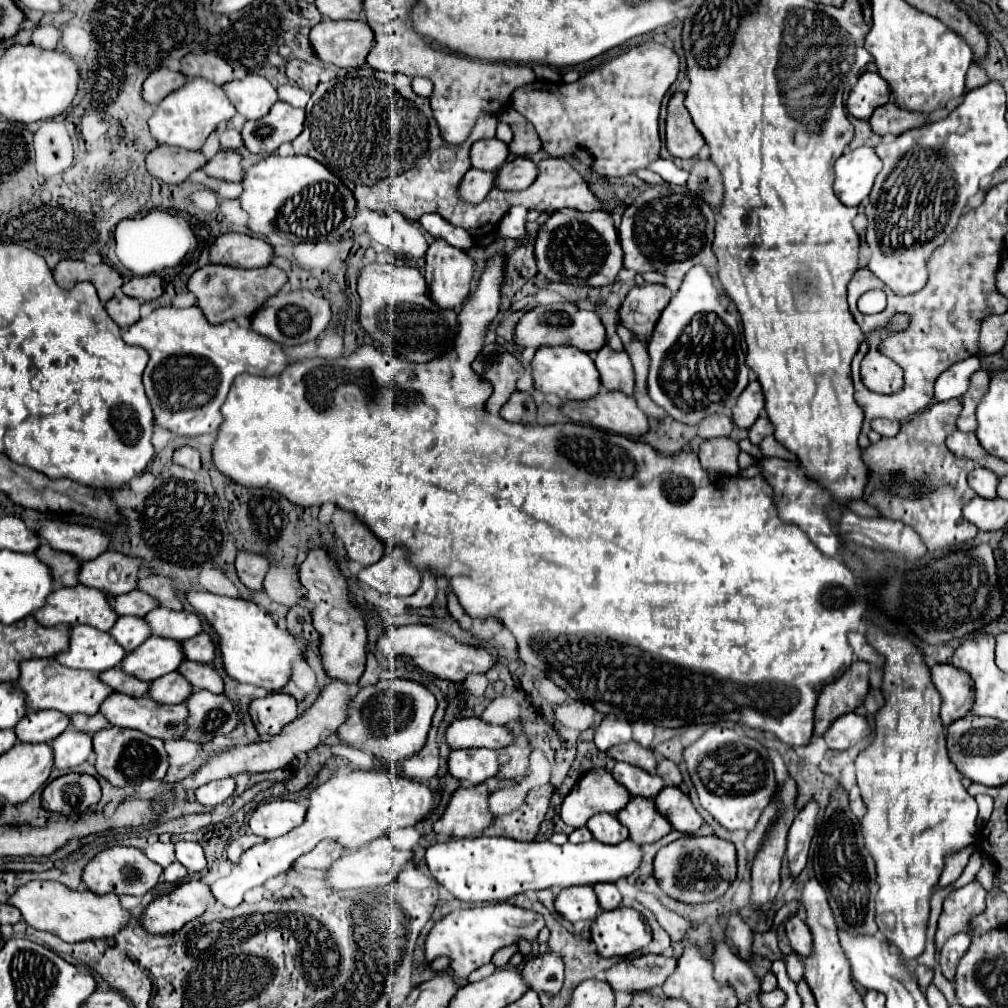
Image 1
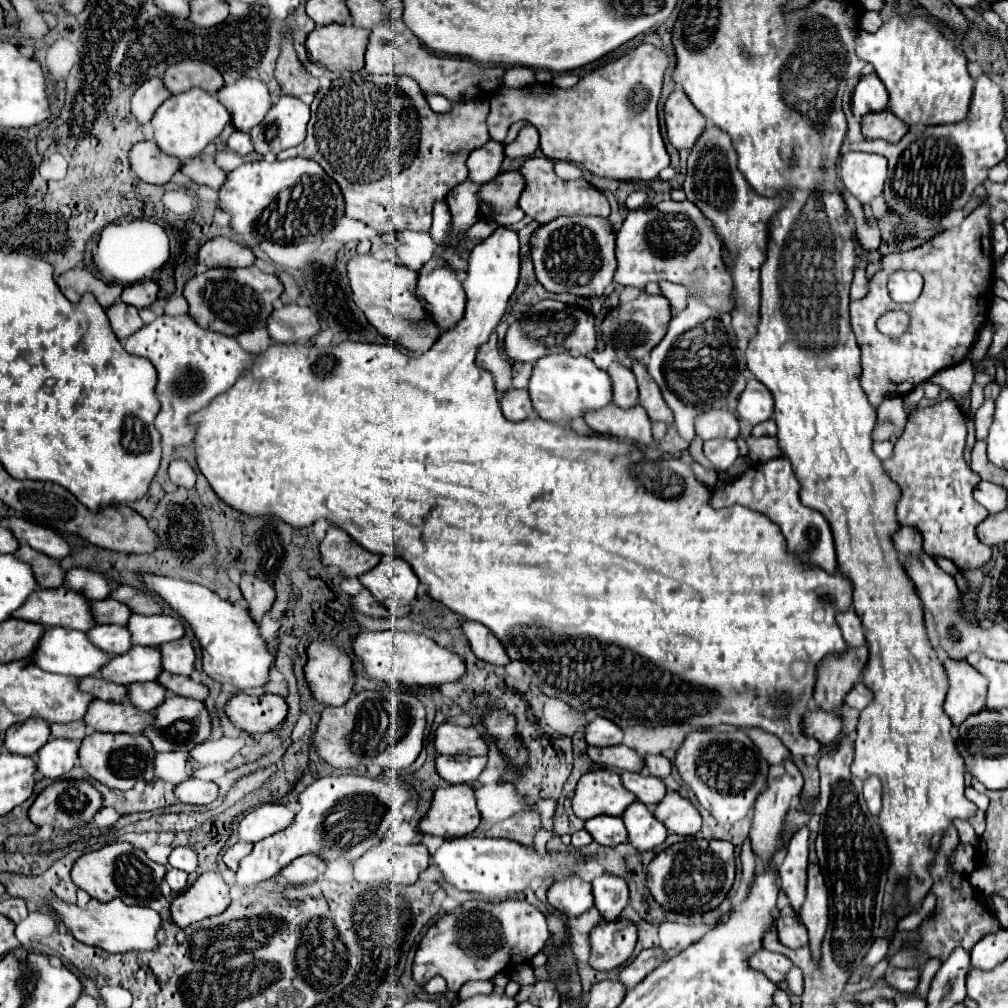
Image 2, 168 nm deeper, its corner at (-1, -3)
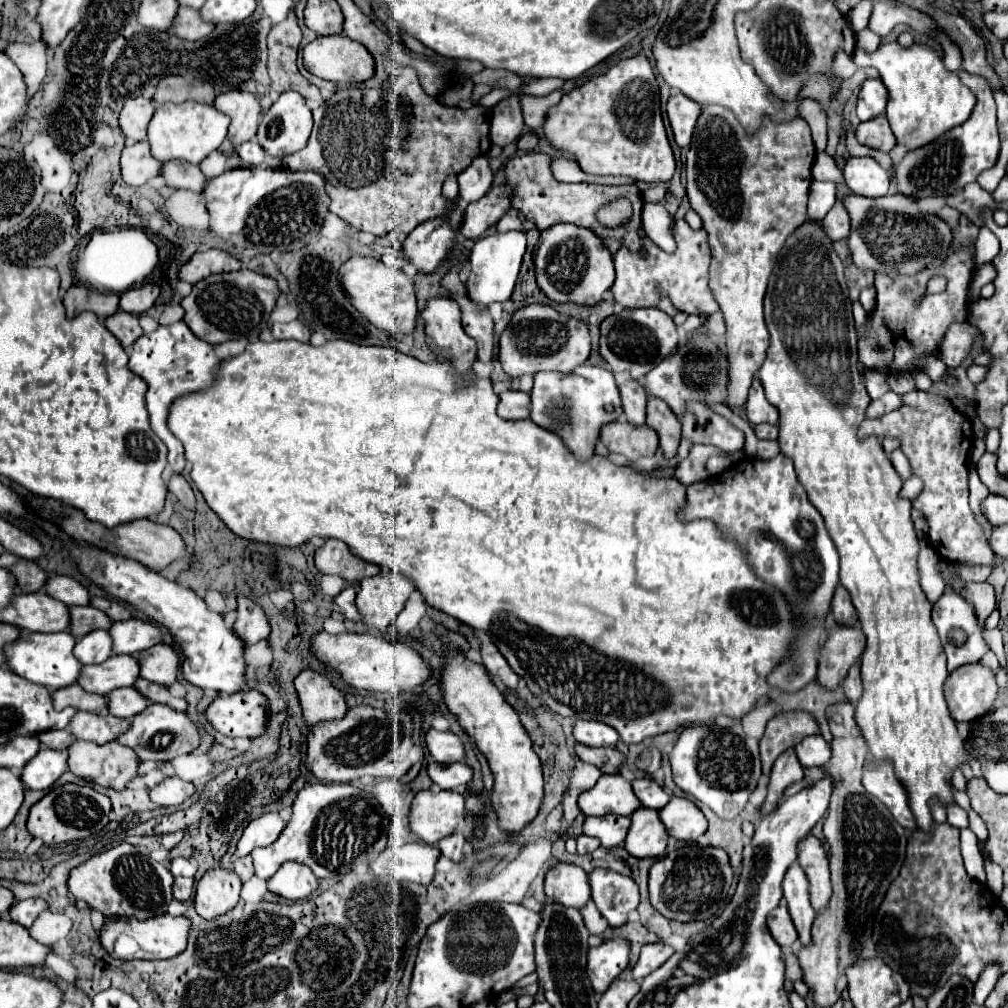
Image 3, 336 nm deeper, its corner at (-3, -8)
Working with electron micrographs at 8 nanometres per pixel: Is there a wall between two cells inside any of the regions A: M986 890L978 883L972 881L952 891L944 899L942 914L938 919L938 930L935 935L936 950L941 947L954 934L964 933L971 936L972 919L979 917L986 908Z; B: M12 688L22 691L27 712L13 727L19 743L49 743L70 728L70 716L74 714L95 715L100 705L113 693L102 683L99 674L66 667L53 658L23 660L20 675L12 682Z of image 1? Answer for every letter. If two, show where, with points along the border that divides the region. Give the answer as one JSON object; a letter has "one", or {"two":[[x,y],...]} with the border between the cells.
{"A":"one","B":{"two":[[27,710],[55,709],[69,716]]}}

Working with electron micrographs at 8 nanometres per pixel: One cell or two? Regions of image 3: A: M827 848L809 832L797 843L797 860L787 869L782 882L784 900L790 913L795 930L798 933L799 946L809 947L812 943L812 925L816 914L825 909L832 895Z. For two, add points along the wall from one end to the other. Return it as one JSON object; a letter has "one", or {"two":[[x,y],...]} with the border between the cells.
{"A":{"two":[[795,863],[800,867],[807,879],[810,905],[816,913]]}}

